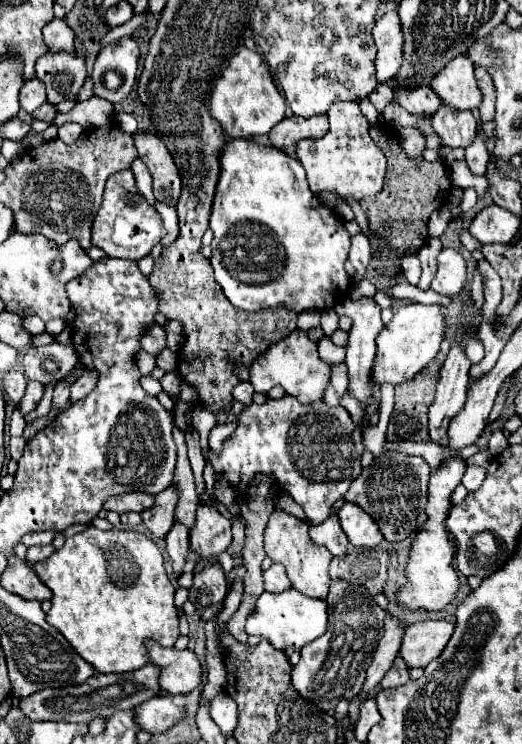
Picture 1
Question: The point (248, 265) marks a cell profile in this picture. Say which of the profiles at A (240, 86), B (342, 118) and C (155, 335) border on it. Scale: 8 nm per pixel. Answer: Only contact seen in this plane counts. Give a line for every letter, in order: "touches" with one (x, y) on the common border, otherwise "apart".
A: touches (238, 137)
B: touches (306, 178)
C: apart

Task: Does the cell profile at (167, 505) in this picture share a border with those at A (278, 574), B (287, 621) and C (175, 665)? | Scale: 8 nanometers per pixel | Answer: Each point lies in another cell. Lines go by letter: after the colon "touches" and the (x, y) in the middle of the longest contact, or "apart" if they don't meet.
A: apart
B: apart
C: apart

